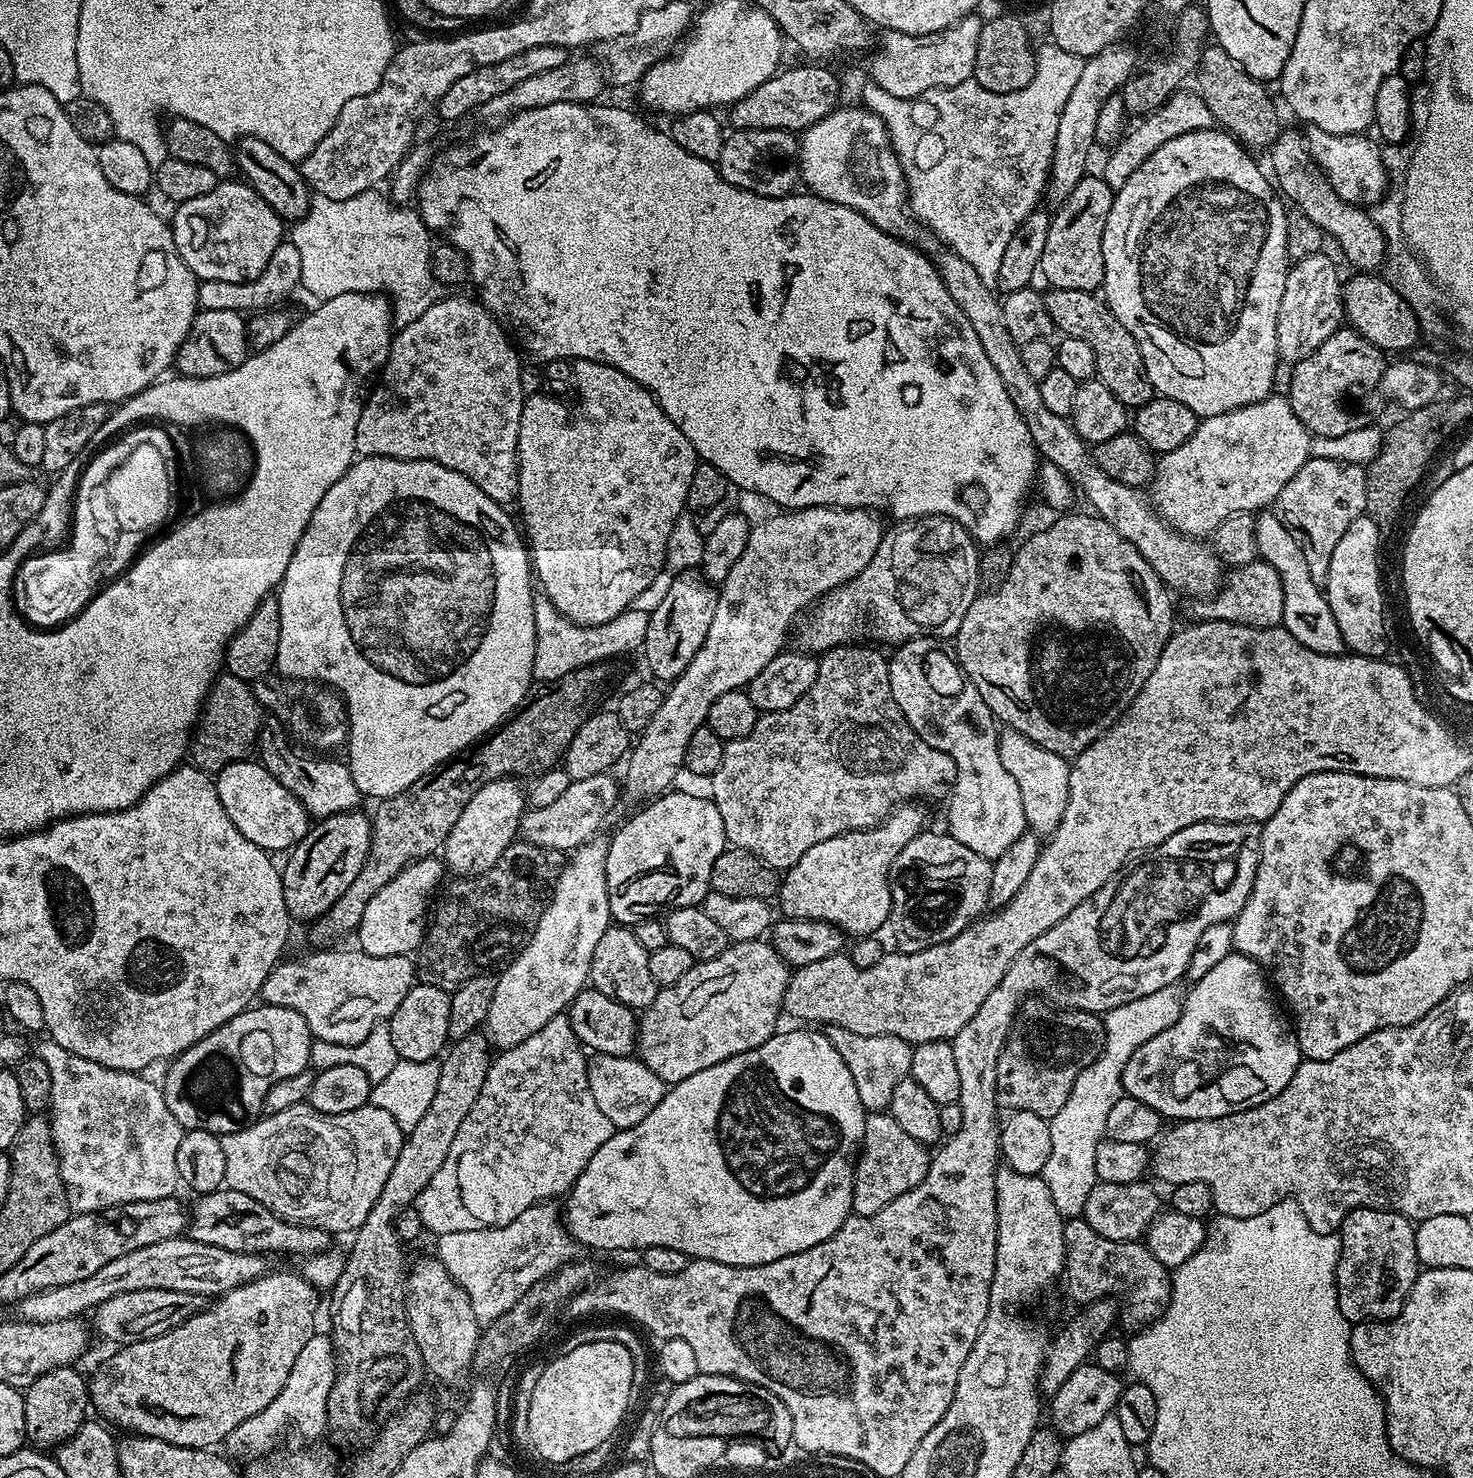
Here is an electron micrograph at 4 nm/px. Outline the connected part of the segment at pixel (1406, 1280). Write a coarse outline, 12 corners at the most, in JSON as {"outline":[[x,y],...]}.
{"outline":[[1354,1208],[1336,1297],[1353,1326],[1399,1316],[1422,1268],[1413,1221]]}

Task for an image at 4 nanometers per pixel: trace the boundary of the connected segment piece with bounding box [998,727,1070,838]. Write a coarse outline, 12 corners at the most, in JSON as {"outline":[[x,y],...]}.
{"outline":[[1021,732],[999,733],[998,758],[1018,782],[1041,838],[1066,814],[1070,764]]}

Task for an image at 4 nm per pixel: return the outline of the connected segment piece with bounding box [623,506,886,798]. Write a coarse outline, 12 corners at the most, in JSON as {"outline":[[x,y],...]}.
{"outline":[[866,508],[751,525],[705,641],[627,753],[623,783],[675,785],[714,698],[747,689],[792,623],[862,574]]}

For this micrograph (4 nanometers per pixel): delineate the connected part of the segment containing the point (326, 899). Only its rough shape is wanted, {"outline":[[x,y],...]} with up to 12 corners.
{"outline":[[361,810],[323,817],[287,853],[293,921],[315,922],[358,878],[372,842]]}

